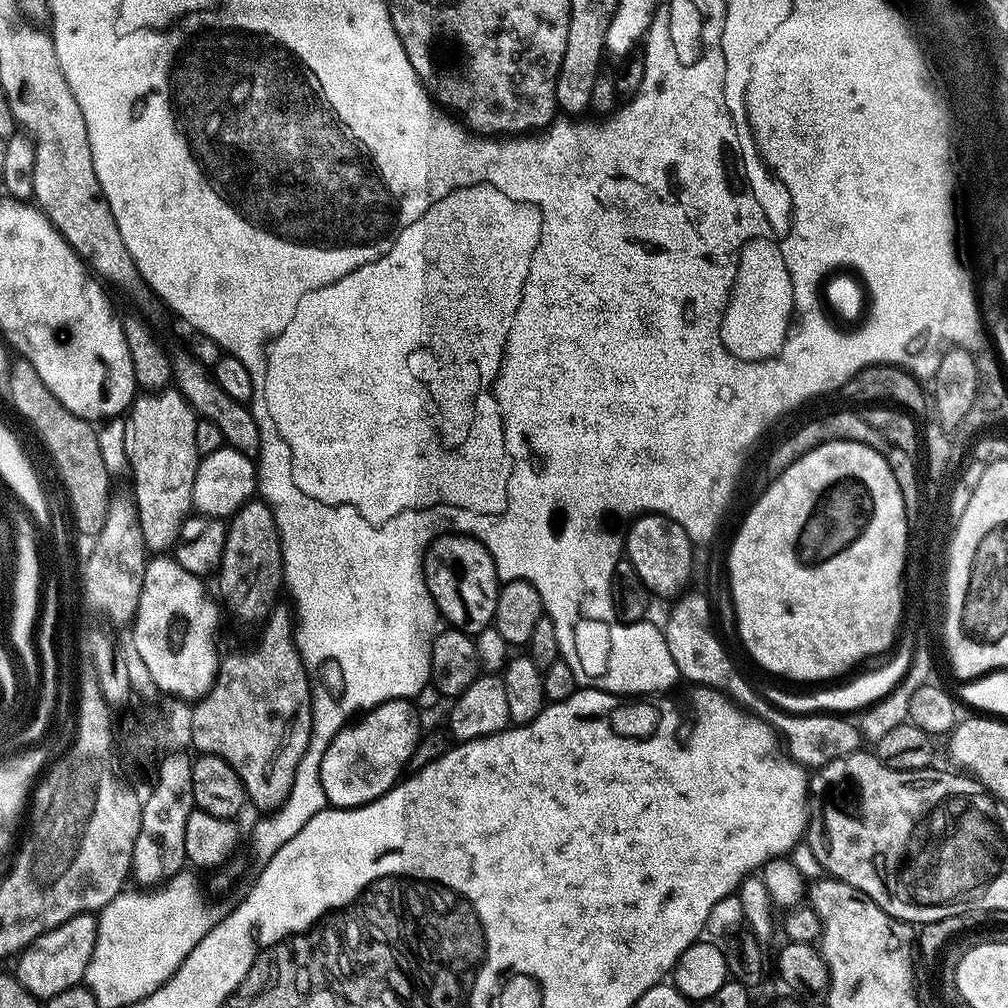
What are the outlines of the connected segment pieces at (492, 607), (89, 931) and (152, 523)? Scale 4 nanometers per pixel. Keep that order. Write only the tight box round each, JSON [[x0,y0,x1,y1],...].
[[423,534,498,634],[14,912,98,1002],[124,386,201,553]]

